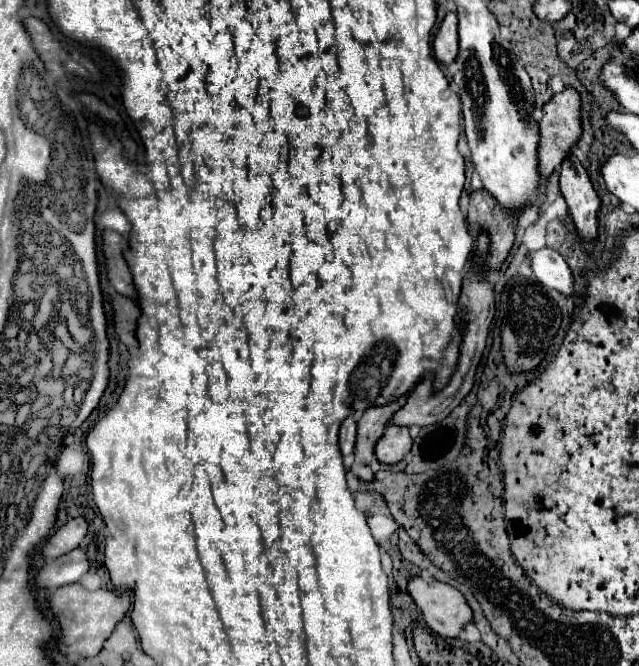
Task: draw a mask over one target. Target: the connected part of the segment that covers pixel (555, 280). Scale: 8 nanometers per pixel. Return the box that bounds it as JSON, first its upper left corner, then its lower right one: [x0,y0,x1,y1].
[529,247,573,295]

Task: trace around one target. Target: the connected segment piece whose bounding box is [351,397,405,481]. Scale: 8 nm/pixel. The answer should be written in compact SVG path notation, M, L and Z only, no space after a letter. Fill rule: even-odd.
M405 397L387 403L383 407L371 407L363 413L357 427L357 443L355 443L355 463L351 467L351 473L361 481L373 481L375 473L371 471L371 459L375 457L375 445L377 439L383 435L389 417L405 403Z

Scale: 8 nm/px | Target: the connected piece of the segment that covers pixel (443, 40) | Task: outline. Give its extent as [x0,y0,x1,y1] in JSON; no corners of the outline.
[433,13,457,65]

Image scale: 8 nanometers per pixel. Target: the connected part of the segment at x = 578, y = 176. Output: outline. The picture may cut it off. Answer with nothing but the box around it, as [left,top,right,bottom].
[559,153,599,239]

